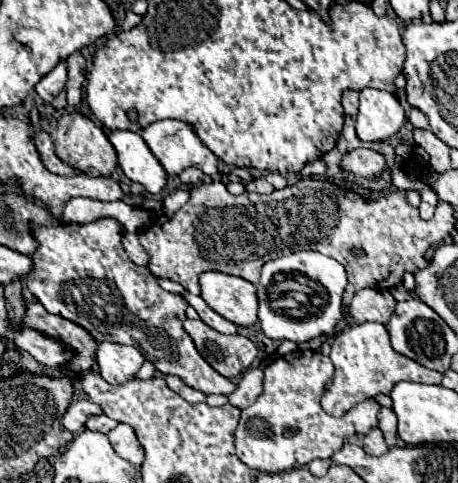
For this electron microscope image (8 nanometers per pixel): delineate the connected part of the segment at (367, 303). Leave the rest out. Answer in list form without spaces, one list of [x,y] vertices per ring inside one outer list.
[[[361,289],[355,293],[349,311],[357,323],[387,323],[389,317],[395,313],[395,305],[397,301],[387,289]]]

